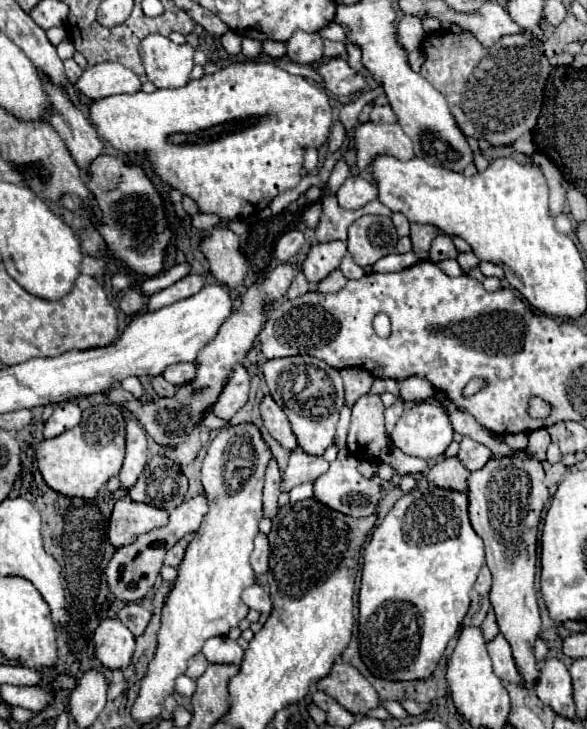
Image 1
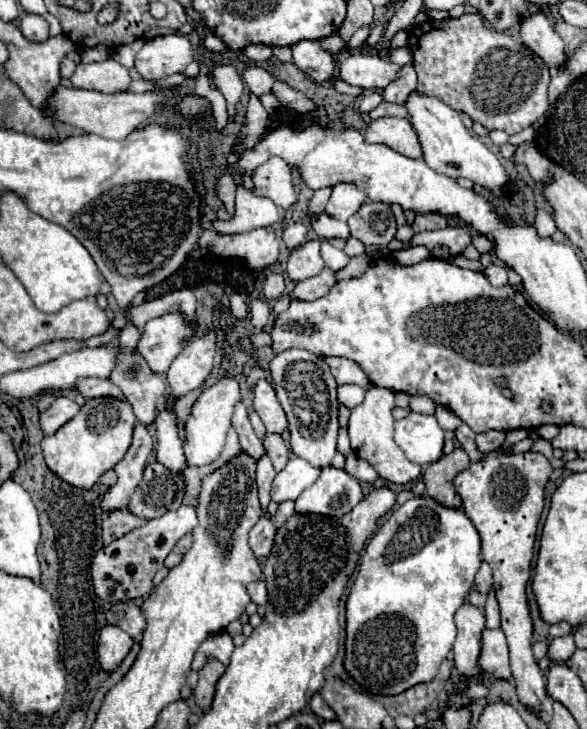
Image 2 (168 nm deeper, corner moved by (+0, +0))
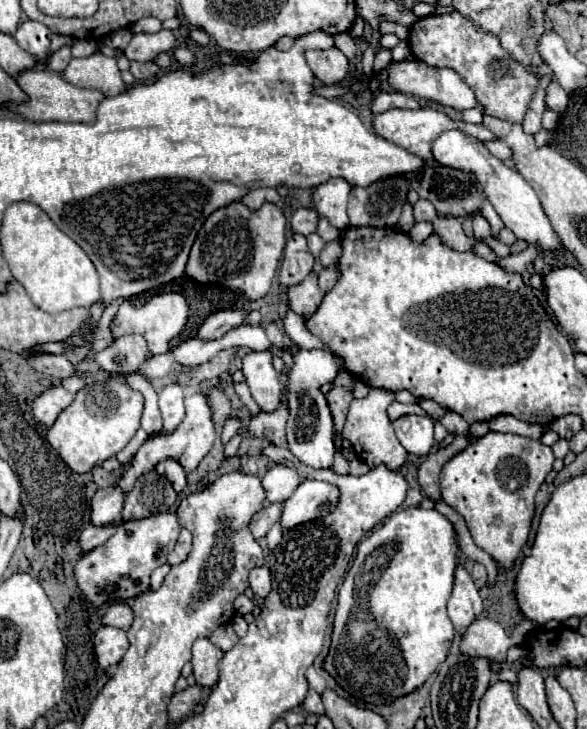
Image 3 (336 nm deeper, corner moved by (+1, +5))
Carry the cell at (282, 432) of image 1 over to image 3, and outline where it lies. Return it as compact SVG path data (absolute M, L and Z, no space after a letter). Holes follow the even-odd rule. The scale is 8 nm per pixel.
M269 350L245 354L243 374L259 408L273 412L281 402L281 382L273 368L273 354Z

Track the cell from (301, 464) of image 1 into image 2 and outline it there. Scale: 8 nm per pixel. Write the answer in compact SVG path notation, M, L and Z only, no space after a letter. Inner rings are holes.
M292 455L288 459L288 465L276 475L272 483L272 501L282 503L282 501L296 501L298 495L310 487L316 477L320 475L320 467L310 465L308 461Z

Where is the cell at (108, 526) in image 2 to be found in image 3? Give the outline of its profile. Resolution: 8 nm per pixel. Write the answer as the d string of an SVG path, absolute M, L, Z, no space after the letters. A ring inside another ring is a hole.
M115 524L109 526L87 526L79 536L77 536L77 546L81 548L83 554L91 552L93 548L101 546L107 542L107 538L115 532Z

